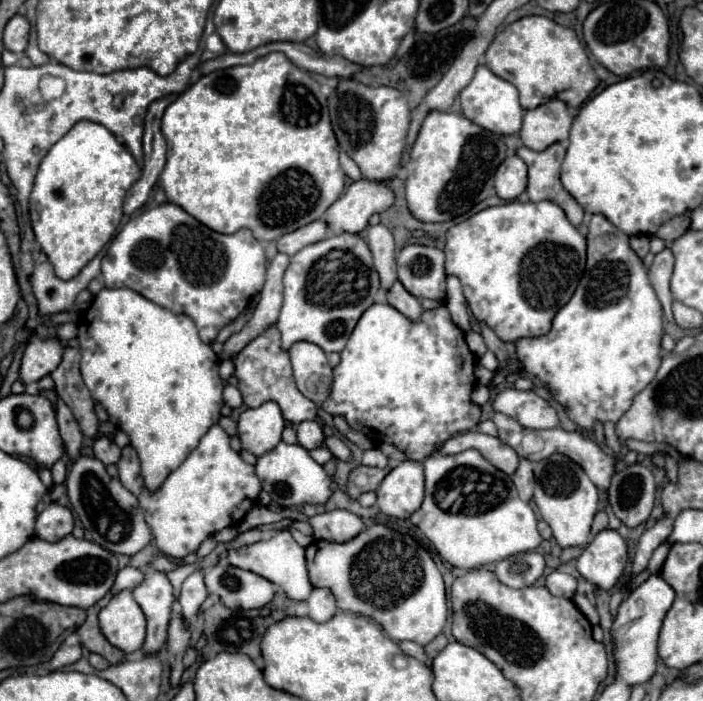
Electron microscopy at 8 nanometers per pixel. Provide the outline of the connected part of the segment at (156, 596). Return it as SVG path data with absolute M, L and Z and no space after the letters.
M146 566L142 570L142 574L144 574L144 580L142 580L142 584L138 584L132 590L132 596L148 620L144 650L146 652L160 652L166 642L170 606L174 602L172 584L164 572L158 572L150 566Z

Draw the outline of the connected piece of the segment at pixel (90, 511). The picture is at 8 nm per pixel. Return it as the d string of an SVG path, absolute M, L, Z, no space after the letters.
M80 456L72 464L72 468L66 476L66 488L68 488L70 504L84 526L86 540L96 542L114 554L128 554L128 556L140 552L152 540L150 528L144 520L144 514L142 514L134 494L130 494L120 484L118 478L108 476L104 464L98 462L96 458Z

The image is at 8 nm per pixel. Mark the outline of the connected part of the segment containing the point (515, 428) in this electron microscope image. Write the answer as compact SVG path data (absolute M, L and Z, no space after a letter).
M495 413L492 418L498 430L498 437L504 444L512 446L522 458L530 458L530 460L544 460L550 458L554 452L566 454L568 458L572 458L574 462L578 462L578 466L582 466L586 470L586 474L590 476L590 480L598 486L598 488L606 488L610 484L610 478L614 474L614 460L608 452L604 452L590 436L582 434L582 432L566 432L560 426L556 428L548 428L548 430L526 430L522 428L516 420L508 418L508 416Z

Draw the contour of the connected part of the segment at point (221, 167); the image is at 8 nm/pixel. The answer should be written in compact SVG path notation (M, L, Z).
M270 52L262 58L258 58L252 66L234 66L230 70L216 70L216 72L210 72L206 76L200 76L186 92L182 92L166 108L166 112L162 116L162 134L168 142L168 160L166 160L164 172L160 174L160 184L166 192L168 202L182 206L188 214L198 218L198 222L202 222L204 226L208 226L214 232L234 234L240 228L250 228L254 232L254 238L260 242L278 240L280 236L294 232L294 230L322 218L324 212L328 210L328 206L334 204L344 190L346 174L342 172L342 168L338 164L340 148L338 148L336 136L334 136L332 126L330 126L326 100L320 94L320 84L306 70L294 66L282 52Z

